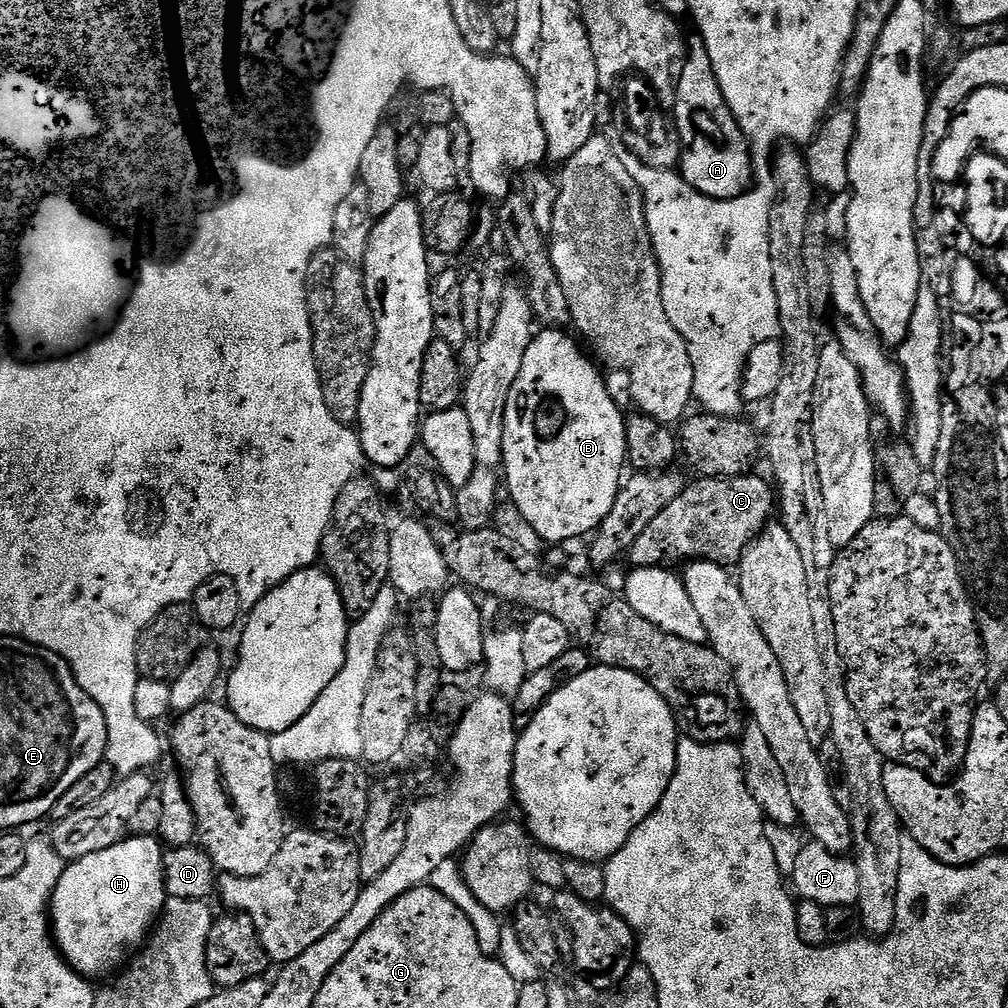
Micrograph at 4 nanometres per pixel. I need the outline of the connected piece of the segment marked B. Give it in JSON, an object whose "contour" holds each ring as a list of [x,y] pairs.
{"contour":[[[545,327],[537,331],[532,337],[530,346],[526,350],[526,358],[522,358],[522,370],[510,390],[510,398],[506,409],[506,422],[504,423],[504,437],[502,438],[502,450],[504,451],[504,462],[502,465],[502,480],[506,485],[506,492],[512,495],[512,504],[520,511],[520,516],[541,536],[549,540],[548,544],[560,546],[563,540],[576,540],[579,536],[595,533],[600,523],[610,514],[610,506],[614,506],[614,498],[618,498],[622,487],[622,477],[625,475],[626,461],[628,458],[628,447],[626,446],[626,426],[624,425],[625,413],[620,413],[614,397],[608,393],[608,384],[600,377],[600,372],[588,361],[589,353],[579,348],[567,335],[567,331]]]}

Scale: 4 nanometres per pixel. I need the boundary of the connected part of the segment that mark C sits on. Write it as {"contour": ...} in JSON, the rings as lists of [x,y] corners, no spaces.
{"contour":[[[756,475],[696,478],[693,484],[691,481],[682,494],[678,494],[678,498],[650,522],[638,538],[634,538],[634,546],[630,546],[626,553],[629,565],[632,568],[659,568],[676,566],[672,564],[693,558],[721,566],[731,565],[731,560],[732,563],[739,561],[744,549],[773,519],[778,504],[773,485]]]}

